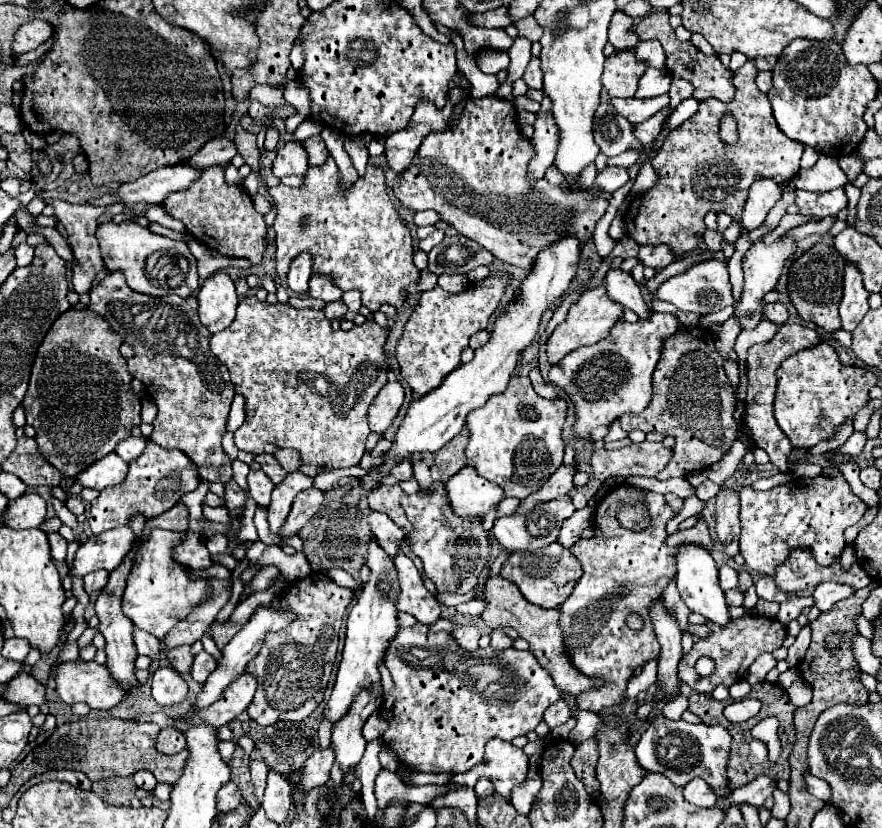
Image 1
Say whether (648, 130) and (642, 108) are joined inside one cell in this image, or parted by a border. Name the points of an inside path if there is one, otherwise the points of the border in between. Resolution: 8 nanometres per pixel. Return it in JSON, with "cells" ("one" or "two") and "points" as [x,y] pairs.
{"cells":"two","points":[[635,124],[643,123],[646,119],[650,119],[650,117],[653,117],[656,113],[669,106]]}

